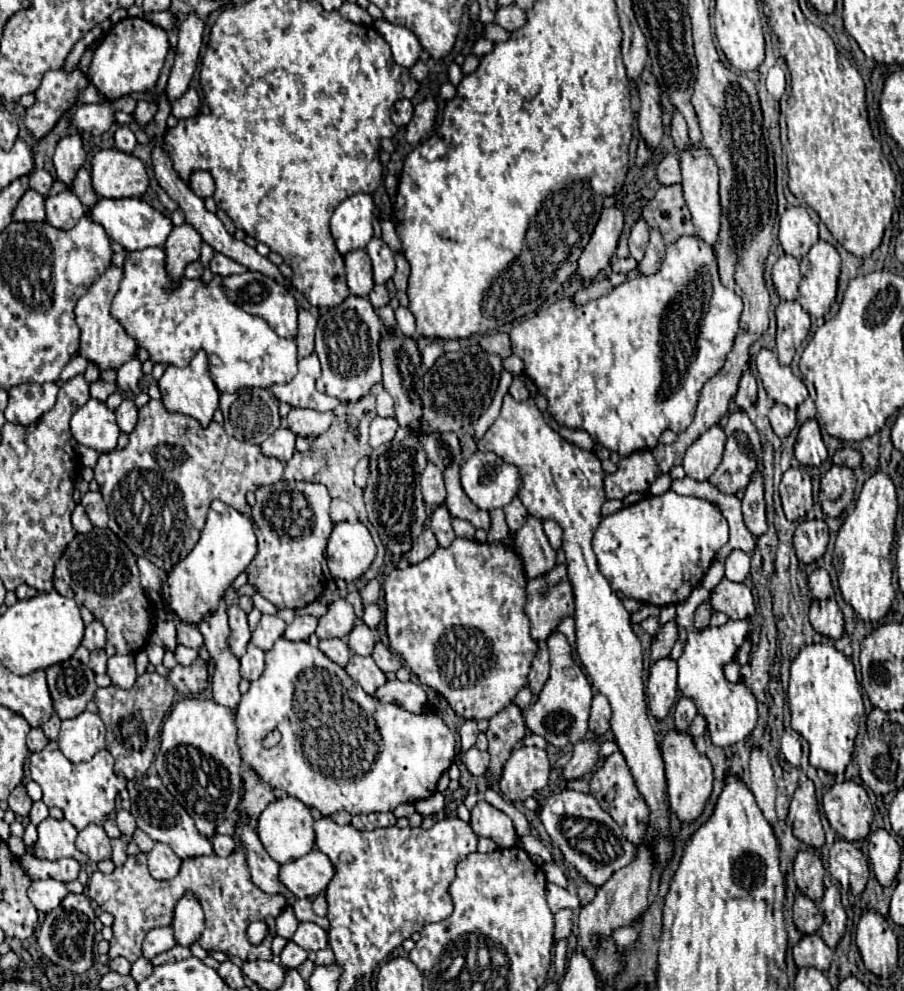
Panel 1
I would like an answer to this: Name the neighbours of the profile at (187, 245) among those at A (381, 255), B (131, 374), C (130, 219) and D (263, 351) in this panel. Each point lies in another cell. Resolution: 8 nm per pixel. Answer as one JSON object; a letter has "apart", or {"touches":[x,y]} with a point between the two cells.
{"A":"apart","B":"apart","C":{"touches":[168,237]},"D":{"touches":[168,271]}}

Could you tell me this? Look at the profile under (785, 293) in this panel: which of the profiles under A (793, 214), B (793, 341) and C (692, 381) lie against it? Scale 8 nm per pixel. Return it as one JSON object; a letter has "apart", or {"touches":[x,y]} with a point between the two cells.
{"A":{"touches":[790,255]},"B":{"touches":[788,300]},"C":"apart"}

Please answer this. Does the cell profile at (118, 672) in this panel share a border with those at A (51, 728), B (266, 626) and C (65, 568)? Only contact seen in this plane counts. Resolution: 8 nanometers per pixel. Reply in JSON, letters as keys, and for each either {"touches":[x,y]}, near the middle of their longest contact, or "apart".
{"A":"apart","B":"apart","C":{"touches":[121,654]}}

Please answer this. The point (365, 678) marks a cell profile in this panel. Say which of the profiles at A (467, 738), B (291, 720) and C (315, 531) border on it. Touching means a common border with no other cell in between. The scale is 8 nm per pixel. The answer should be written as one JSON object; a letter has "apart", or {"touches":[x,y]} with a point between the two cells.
{"A":"apart","B":{"touches":[357,683]},"C":"apart"}

